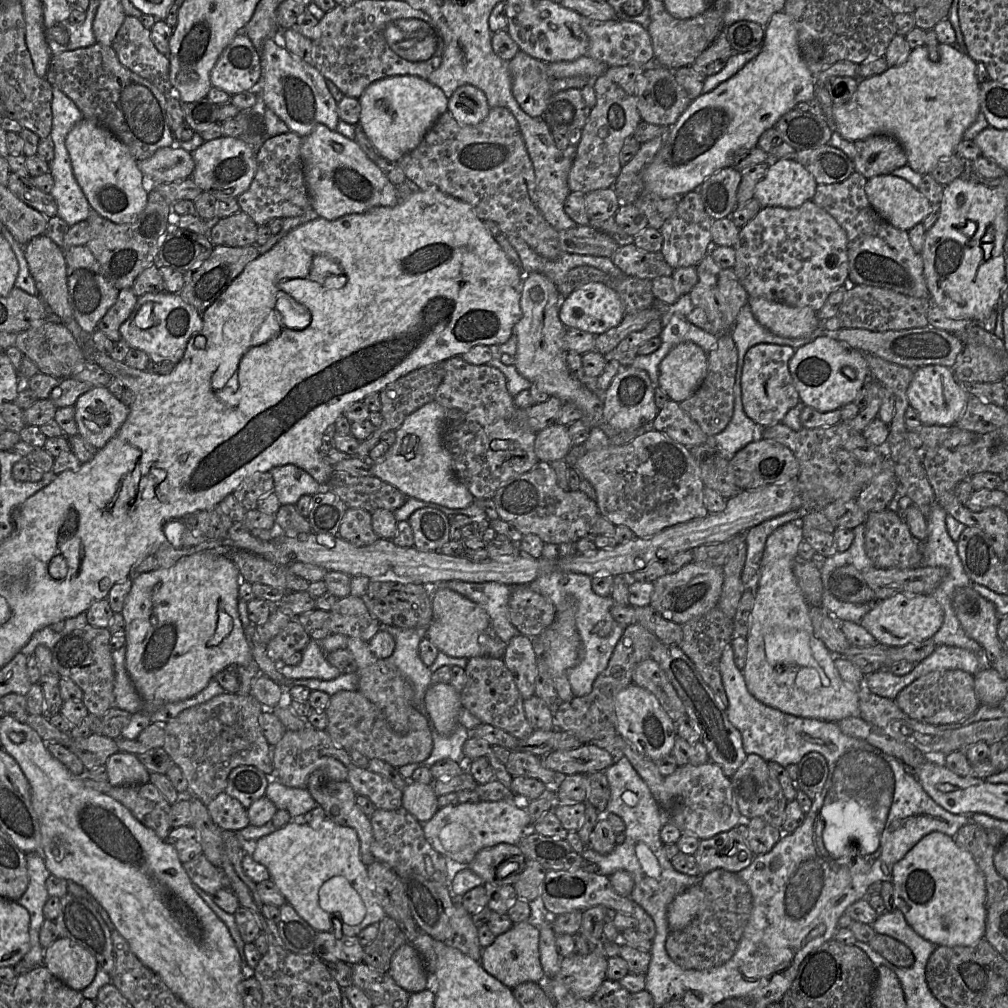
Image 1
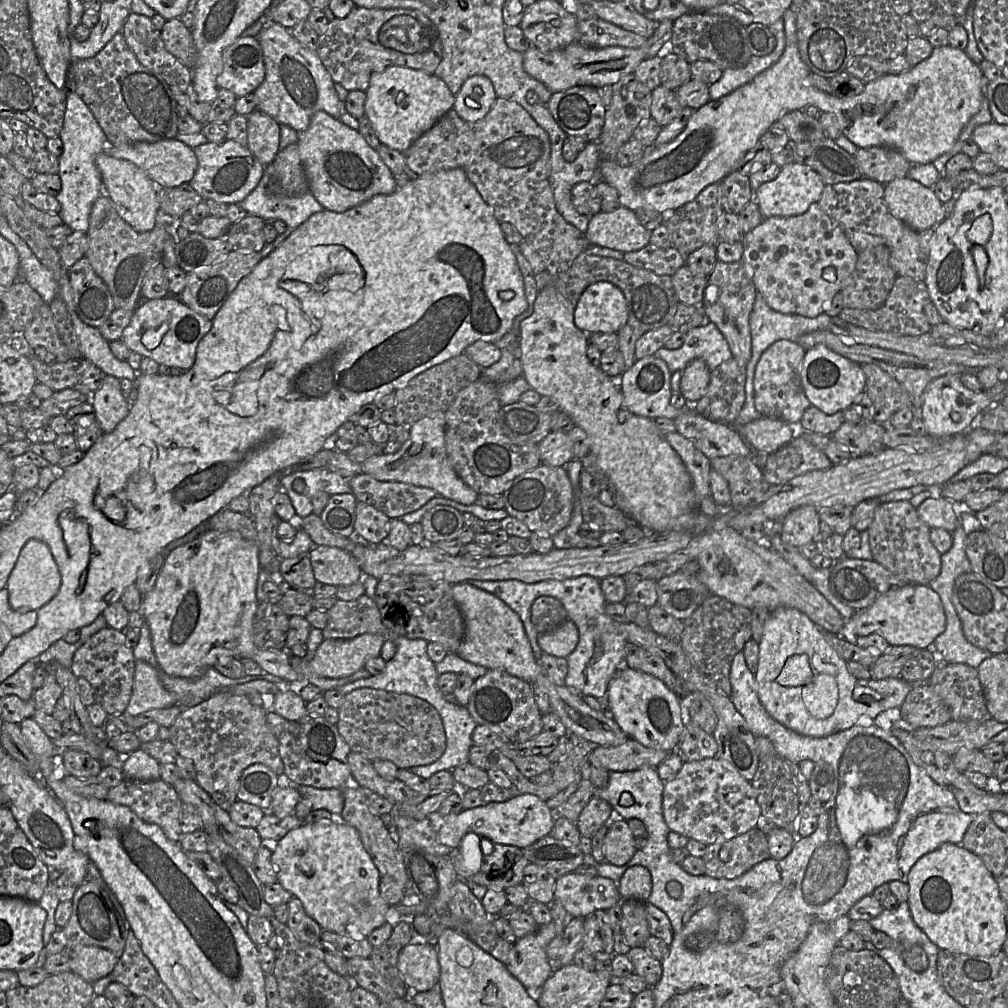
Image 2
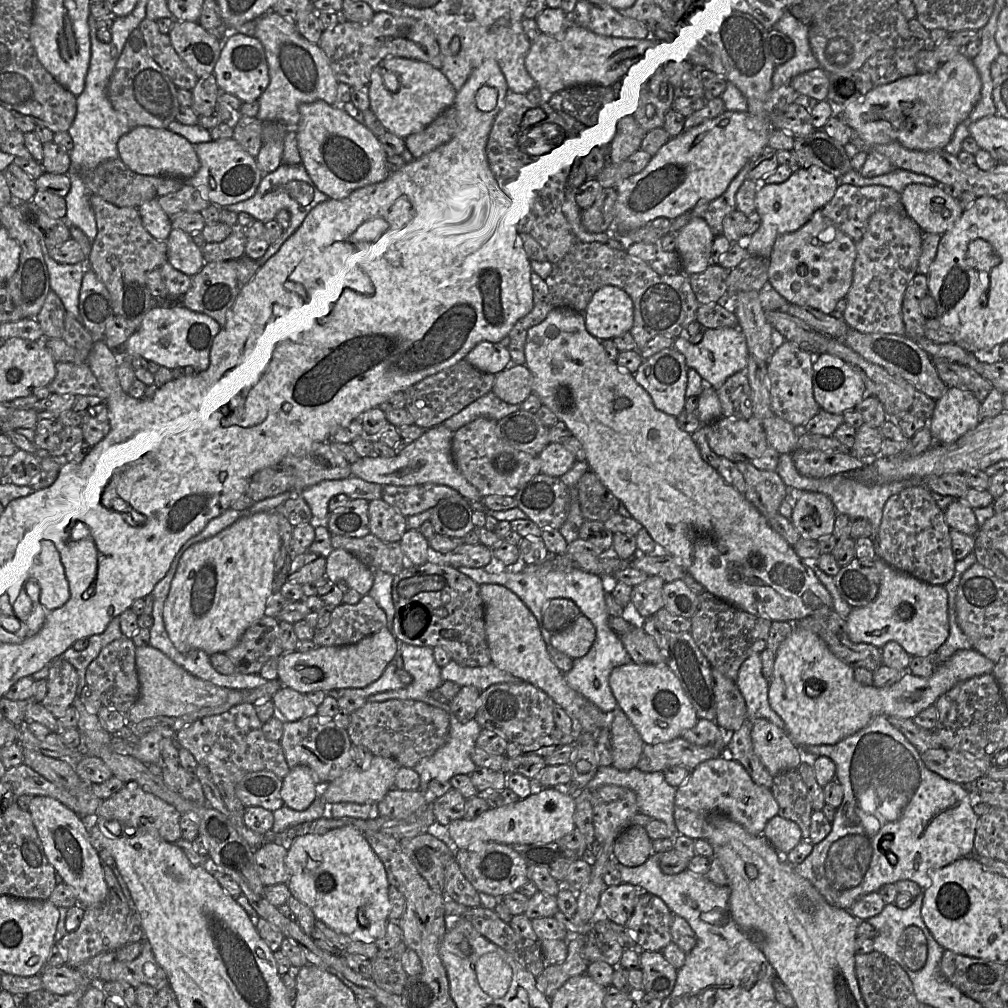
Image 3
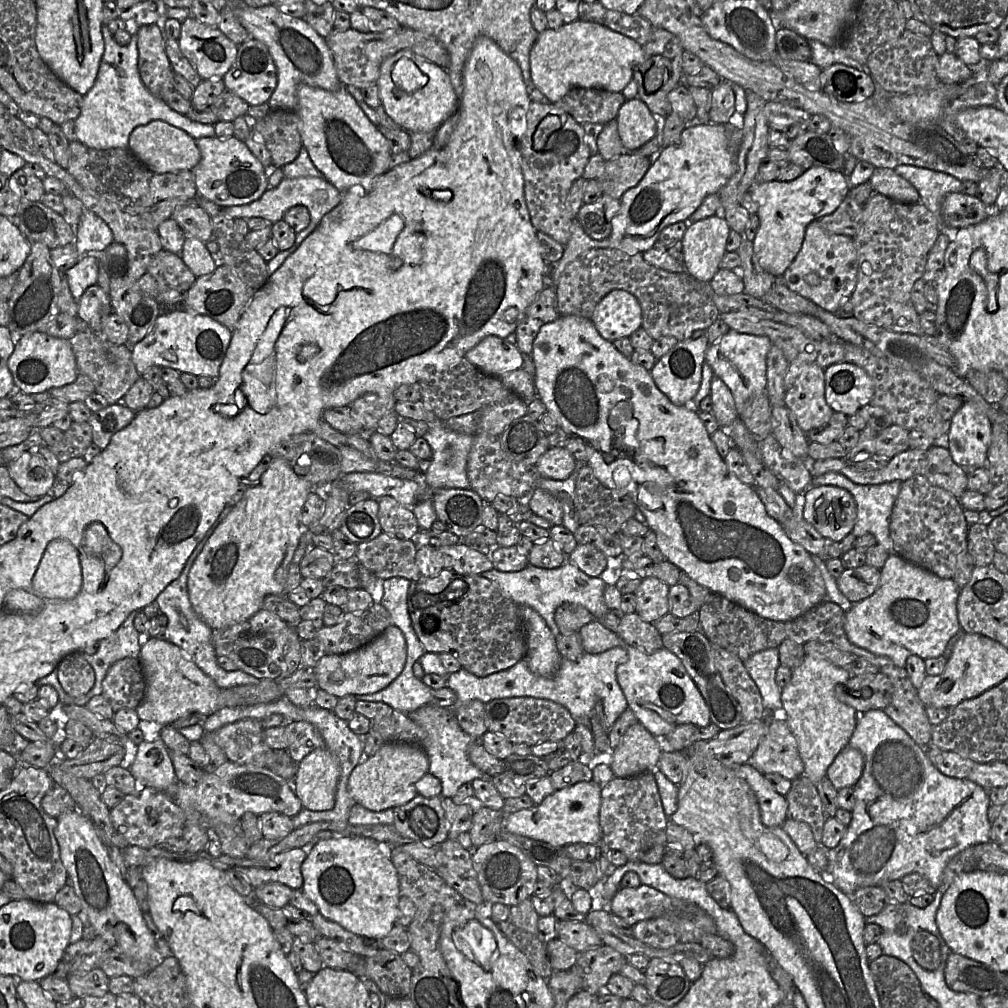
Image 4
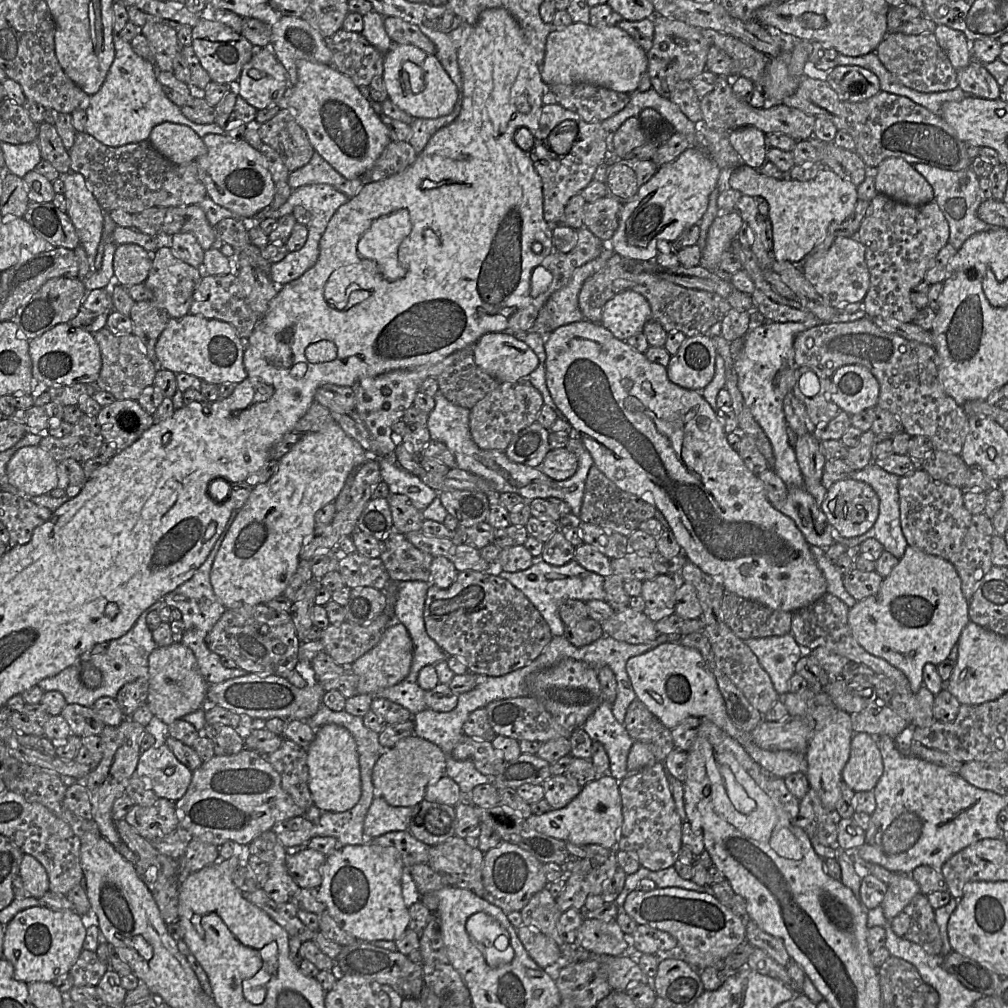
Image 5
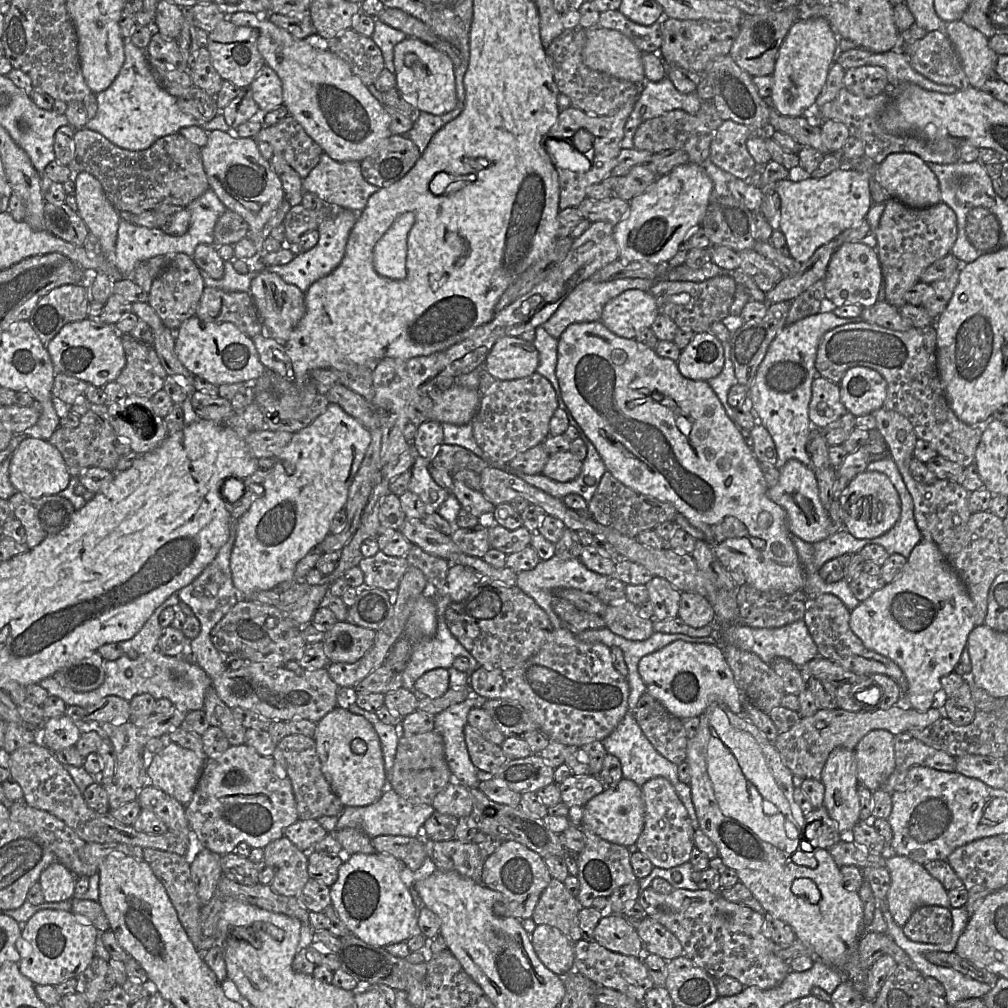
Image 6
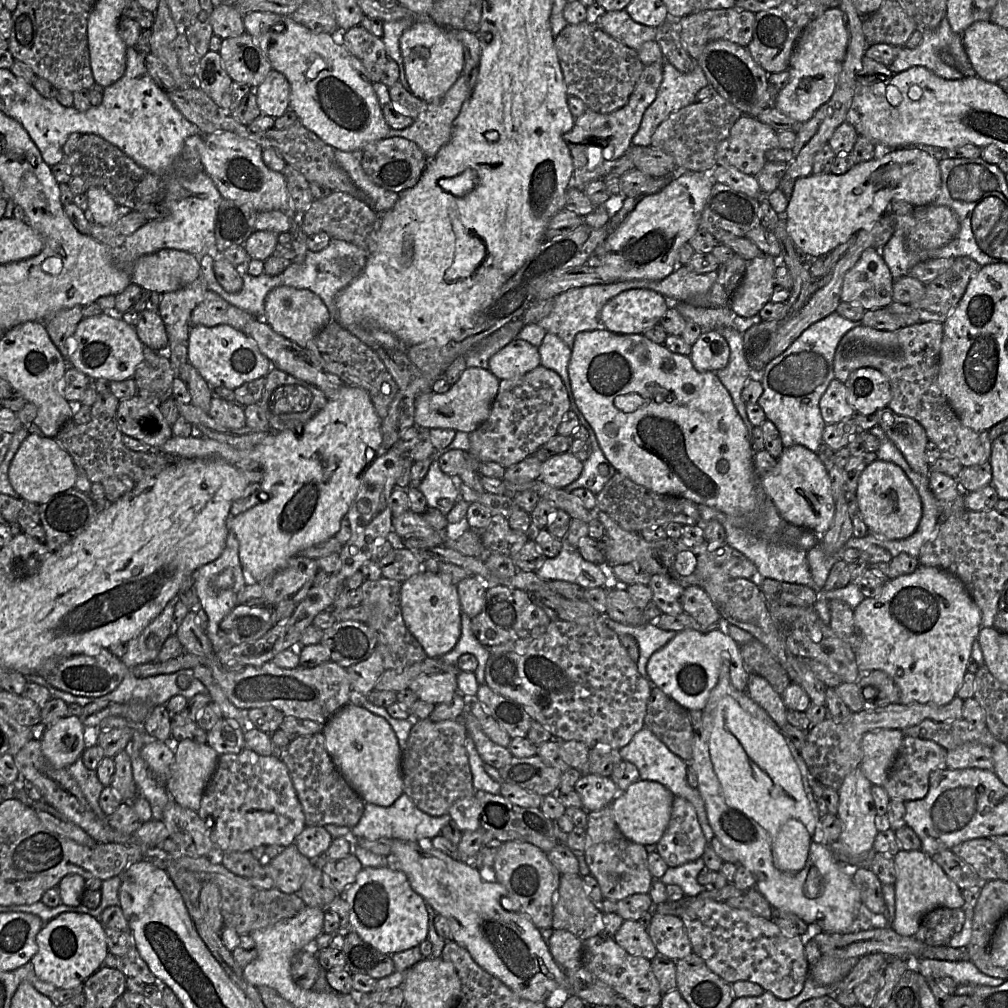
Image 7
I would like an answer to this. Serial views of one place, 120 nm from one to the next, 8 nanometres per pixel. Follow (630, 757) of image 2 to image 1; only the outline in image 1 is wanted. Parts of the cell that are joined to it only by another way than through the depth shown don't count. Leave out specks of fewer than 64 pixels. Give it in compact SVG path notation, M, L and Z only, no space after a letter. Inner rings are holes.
M584 744L570 750L554 750L537 756L541 757L545 768L565 775L598 772L614 763L608 751L593 744Z

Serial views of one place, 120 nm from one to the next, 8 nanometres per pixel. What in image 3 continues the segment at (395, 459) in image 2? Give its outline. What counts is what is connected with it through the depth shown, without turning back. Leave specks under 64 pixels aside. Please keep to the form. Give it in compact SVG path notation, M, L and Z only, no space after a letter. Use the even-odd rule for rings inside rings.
M444 425L425 429L423 435L393 457L370 455L359 458L350 466L351 473L365 481L384 485L410 486L434 483L448 486L467 499L478 502L482 499L478 490L458 470L452 455L453 432Z

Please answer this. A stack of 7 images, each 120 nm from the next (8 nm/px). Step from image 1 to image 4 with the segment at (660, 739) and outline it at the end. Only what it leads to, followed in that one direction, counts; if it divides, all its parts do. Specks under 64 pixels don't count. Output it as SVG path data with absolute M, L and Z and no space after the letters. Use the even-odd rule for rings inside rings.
M627 645L626 649L629 658L617 666L617 681L638 722L657 736L658 742L681 724L692 723L705 727L711 723L709 710L700 691L674 653L664 647L653 653Z

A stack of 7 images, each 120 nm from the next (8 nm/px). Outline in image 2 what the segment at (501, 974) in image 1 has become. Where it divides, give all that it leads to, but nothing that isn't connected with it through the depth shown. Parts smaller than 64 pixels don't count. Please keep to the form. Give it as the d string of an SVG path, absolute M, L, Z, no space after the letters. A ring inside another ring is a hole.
M553 922L541 925L531 934L518 938L509 956L507 970L528 990L530 996L539 1002L541 988L554 969L546 948L558 936Z

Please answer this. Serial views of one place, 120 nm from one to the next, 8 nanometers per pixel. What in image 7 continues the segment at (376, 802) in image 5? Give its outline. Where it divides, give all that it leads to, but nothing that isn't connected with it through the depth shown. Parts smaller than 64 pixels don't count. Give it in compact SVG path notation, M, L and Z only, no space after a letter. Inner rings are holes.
M403 793L393 805L389 807L366 803L360 821L356 826L351 828L350 833L351 839L365 838L368 840L376 840L384 837L424 843L440 835L442 828L450 820L452 819L448 814L436 817L424 813Z

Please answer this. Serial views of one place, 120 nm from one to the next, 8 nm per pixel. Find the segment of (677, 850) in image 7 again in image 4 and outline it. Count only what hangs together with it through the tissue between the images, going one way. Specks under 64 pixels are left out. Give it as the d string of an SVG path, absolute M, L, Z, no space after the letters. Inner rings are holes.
M652 771L640 775L614 777L601 790L599 822L602 840L611 849L624 853L629 861L641 862L642 854L654 845L666 845L668 816L665 814Z

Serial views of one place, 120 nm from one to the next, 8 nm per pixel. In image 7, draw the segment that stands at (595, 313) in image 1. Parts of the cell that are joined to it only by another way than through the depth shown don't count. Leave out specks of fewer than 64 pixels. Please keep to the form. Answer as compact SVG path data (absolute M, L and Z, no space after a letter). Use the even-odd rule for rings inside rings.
M630 289L610 299L600 312L601 326L617 334L643 334L660 322L672 302L648 289Z

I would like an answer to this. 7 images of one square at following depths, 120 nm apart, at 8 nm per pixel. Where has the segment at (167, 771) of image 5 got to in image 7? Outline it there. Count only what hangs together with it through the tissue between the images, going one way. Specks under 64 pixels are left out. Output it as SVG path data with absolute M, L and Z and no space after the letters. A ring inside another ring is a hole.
M192 740L179 741L174 754L174 762L163 784L172 800L197 812L220 755L208 744Z

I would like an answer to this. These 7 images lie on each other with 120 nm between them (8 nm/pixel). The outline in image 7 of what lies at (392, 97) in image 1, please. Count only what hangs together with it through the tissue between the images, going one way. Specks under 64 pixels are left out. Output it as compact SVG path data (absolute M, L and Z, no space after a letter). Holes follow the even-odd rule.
M417 19L401 36L400 50L409 91L425 103L443 97L460 77L464 67L464 47L448 29L435 22Z

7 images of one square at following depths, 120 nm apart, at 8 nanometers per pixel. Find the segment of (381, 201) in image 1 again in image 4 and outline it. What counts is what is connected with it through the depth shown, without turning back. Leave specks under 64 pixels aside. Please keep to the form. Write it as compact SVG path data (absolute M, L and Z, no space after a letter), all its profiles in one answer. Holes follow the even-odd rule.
M300 85L295 112L299 118L302 144L312 163L323 178L340 192L369 186L388 171L391 156L388 140L371 123L344 86L336 91L327 91Z

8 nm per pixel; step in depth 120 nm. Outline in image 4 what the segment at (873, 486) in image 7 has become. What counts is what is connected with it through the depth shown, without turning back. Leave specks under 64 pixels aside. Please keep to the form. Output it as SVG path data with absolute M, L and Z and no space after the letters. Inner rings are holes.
M822 485L822 486L818 486L818 487L810 487L804 493L805 494L797 494L797 495L802 495L802 497L803 497L803 500L802 500L802 506L803 506L802 516L808 523L810 523L826 539L826 541L840 542L846 535L848 535L849 533L852 532L853 527L856 523L857 507L856 507L855 500L854 500L852 494L849 491L847 491L843 488L840 488L838 486Z

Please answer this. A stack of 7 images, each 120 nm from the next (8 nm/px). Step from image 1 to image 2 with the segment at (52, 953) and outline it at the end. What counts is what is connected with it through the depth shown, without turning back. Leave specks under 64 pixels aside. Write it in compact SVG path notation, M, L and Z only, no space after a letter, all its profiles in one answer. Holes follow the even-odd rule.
M81 946L70 953L70 969L84 980L94 983L108 976L116 966L119 957L107 949Z

